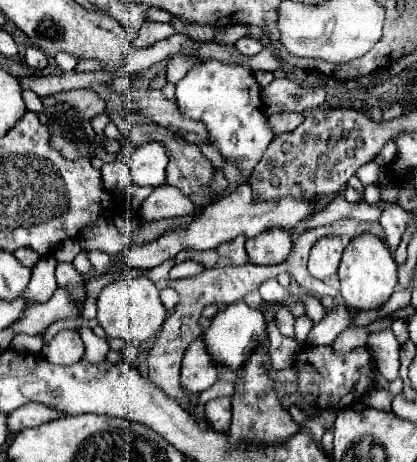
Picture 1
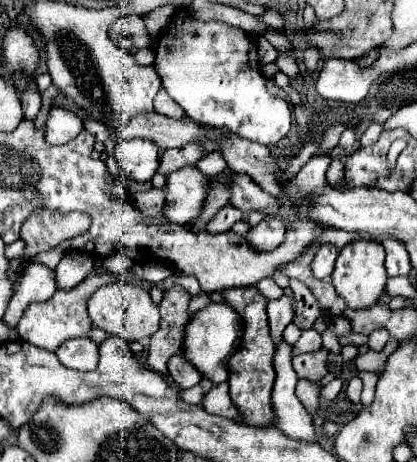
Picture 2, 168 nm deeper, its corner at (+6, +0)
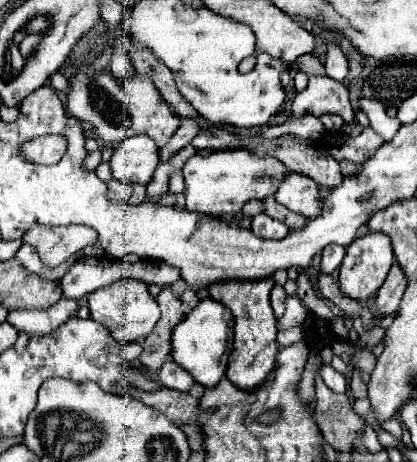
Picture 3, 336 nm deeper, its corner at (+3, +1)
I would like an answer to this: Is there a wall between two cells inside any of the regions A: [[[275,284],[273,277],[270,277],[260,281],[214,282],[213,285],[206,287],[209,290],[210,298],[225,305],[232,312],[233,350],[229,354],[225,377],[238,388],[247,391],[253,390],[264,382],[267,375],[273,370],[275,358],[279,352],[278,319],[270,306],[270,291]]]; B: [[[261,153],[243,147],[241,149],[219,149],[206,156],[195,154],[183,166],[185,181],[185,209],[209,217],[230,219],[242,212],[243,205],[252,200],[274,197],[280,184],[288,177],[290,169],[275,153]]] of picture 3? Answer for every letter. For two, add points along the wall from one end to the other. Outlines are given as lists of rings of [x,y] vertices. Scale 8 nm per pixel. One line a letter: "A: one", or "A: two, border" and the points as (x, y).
A: one
B: one

